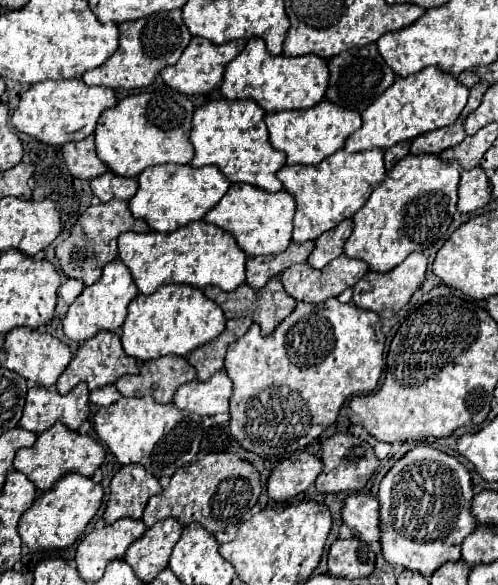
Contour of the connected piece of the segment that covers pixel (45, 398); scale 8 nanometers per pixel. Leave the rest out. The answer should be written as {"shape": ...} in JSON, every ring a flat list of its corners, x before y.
{"shape":[[80,382,66,396,62,396,56,390,32,386,26,396,26,406,20,426,34,434,48,430,56,422,66,424,70,430,78,430,90,412,88,392,90,390,84,382]]}

